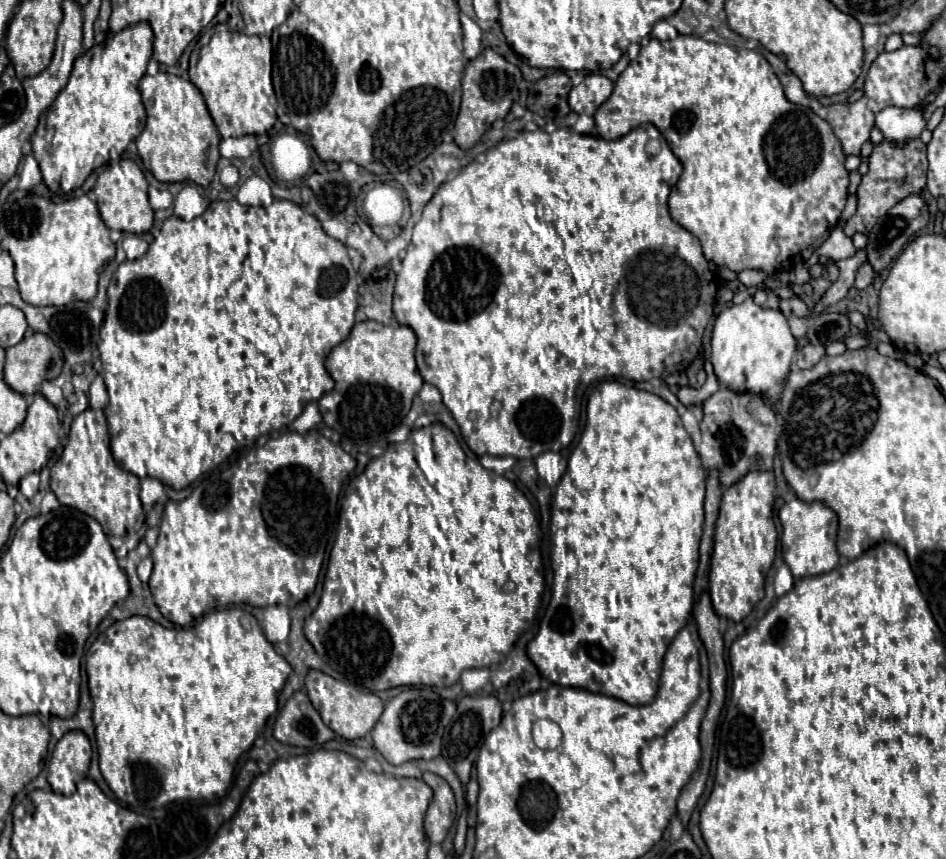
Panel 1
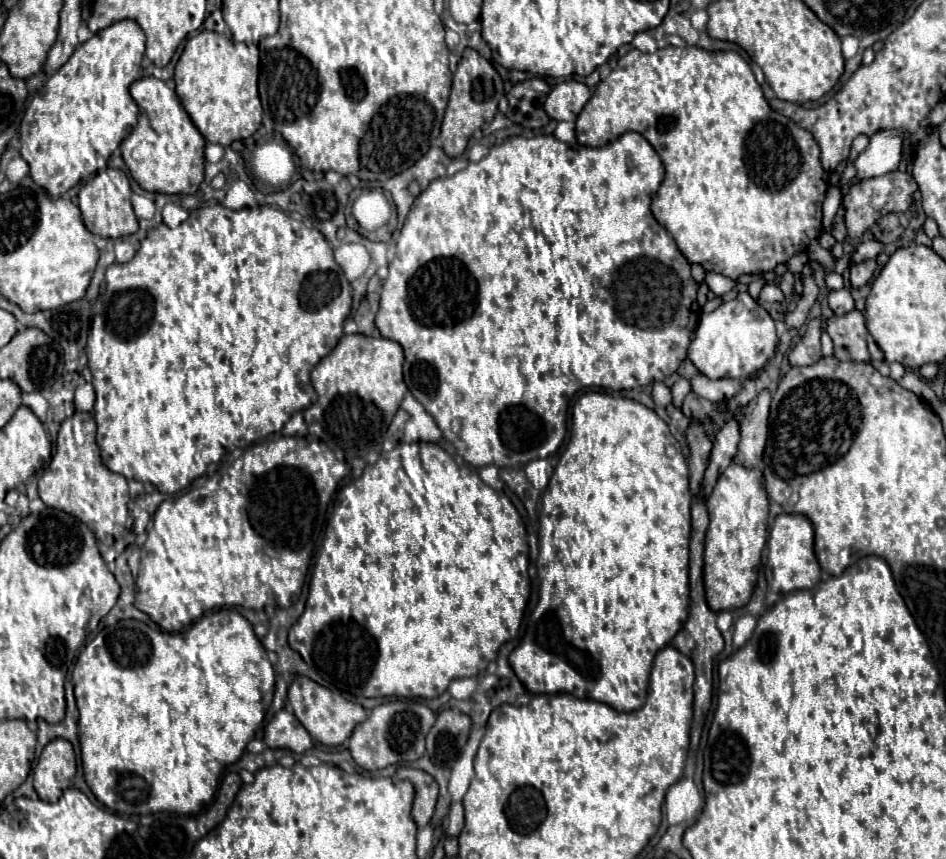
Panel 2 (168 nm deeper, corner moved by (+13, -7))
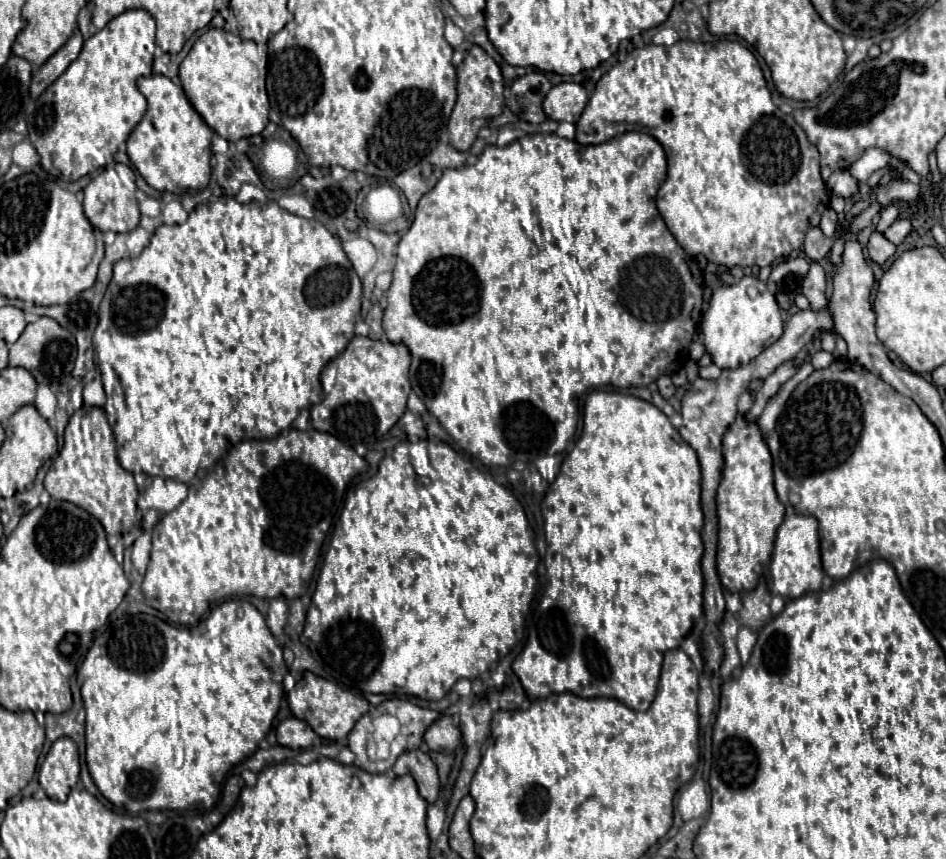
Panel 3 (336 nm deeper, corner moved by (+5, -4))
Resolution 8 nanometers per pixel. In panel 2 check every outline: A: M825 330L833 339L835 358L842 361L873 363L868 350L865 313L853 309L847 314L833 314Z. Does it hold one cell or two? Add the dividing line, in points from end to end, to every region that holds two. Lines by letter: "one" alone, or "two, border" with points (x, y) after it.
A: one

